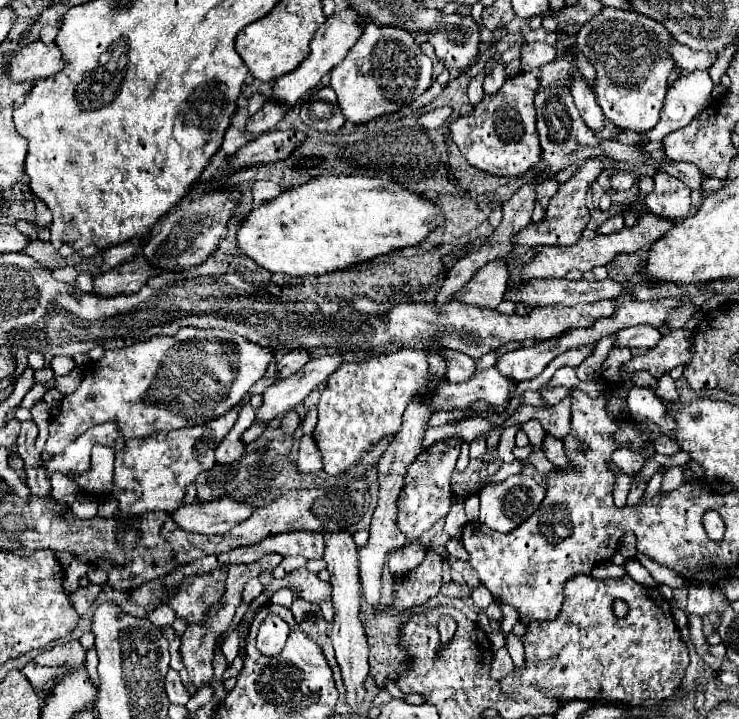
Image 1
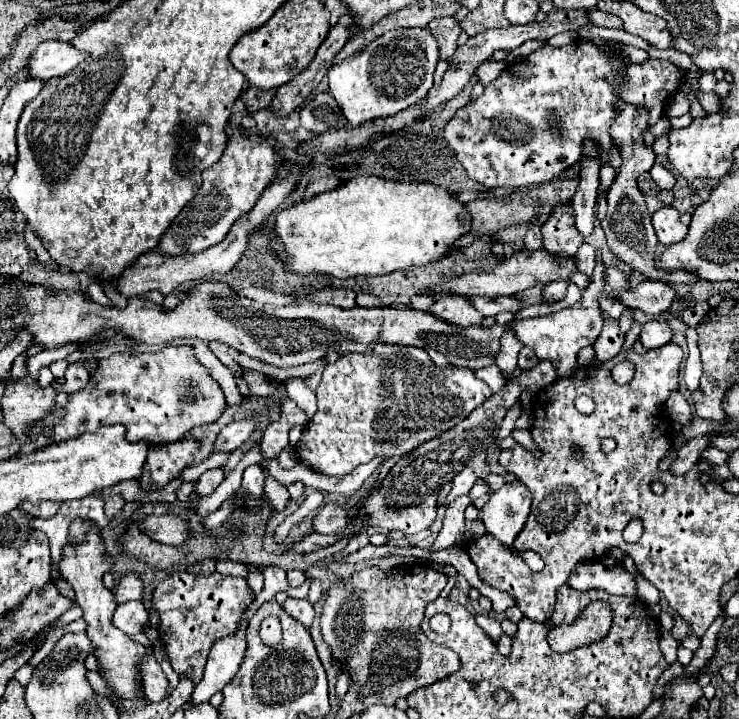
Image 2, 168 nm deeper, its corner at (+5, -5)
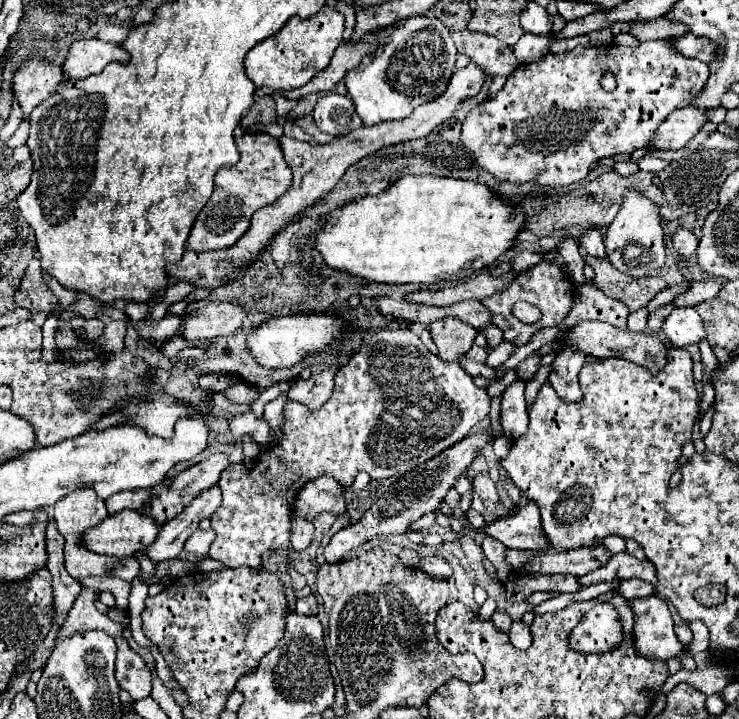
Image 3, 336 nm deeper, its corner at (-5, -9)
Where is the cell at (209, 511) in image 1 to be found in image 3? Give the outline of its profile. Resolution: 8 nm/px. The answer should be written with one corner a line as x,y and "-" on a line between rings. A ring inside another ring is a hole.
121,510
115,516
109,516
83,536
85,548
109,554
109,556
131,556
137,550
145,550
157,540
161,526
155,518
145,516
135,510

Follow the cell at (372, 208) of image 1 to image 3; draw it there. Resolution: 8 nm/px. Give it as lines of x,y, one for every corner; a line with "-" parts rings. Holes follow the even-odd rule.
431,174
401,176
391,182
387,190
375,196
363,196
331,210
323,222
323,228
315,234
315,250
329,268
373,282
435,284
439,280
463,280
493,264
513,246
513,238
521,230
523,218
525,216
521,210
495,198
495,194
483,184

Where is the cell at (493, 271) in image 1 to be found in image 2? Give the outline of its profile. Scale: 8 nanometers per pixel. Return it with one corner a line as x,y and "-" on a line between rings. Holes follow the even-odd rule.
441,296
441,298
437,298
433,302
433,306
429,308
429,314
437,316
439,320
445,320
447,324
461,326
461,328
477,326
483,320
483,316
473,306
469,306
469,300
463,296

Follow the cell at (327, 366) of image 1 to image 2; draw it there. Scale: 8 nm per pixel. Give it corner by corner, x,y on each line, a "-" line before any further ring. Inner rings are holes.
253,418
227,424
227,426
217,434
215,444
213,444
213,452
233,452
233,450
239,448
247,438
251,438
251,434
255,432
255,428
257,428
257,424
255,424

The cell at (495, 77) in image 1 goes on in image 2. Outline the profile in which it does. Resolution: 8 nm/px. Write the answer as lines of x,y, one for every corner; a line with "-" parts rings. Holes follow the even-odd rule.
489,58
489,60
485,60
481,66
477,66
475,74
477,74
479,82
481,82
483,86
487,86
489,82
493,82
493,80
503,72
503,68
505,68
505,62
499,62
499,60
495,60
495,58

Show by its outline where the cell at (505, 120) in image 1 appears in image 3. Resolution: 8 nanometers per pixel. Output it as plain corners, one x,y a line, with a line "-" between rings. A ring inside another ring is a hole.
667,40
641,42
639,48
627,46
577,46
563,54
545,54
543,58
519,66
505,86
483,104
475,106
461,128
461,142
475,154
483,170
497,180
513,184
567,186
587,176
589,166
615,154
631,154
645,148
657,136
659,124
673,112
689,104
705,86
707,64
671,52
-
609,70
617,78
617,88
605,92
599,84
601,74

